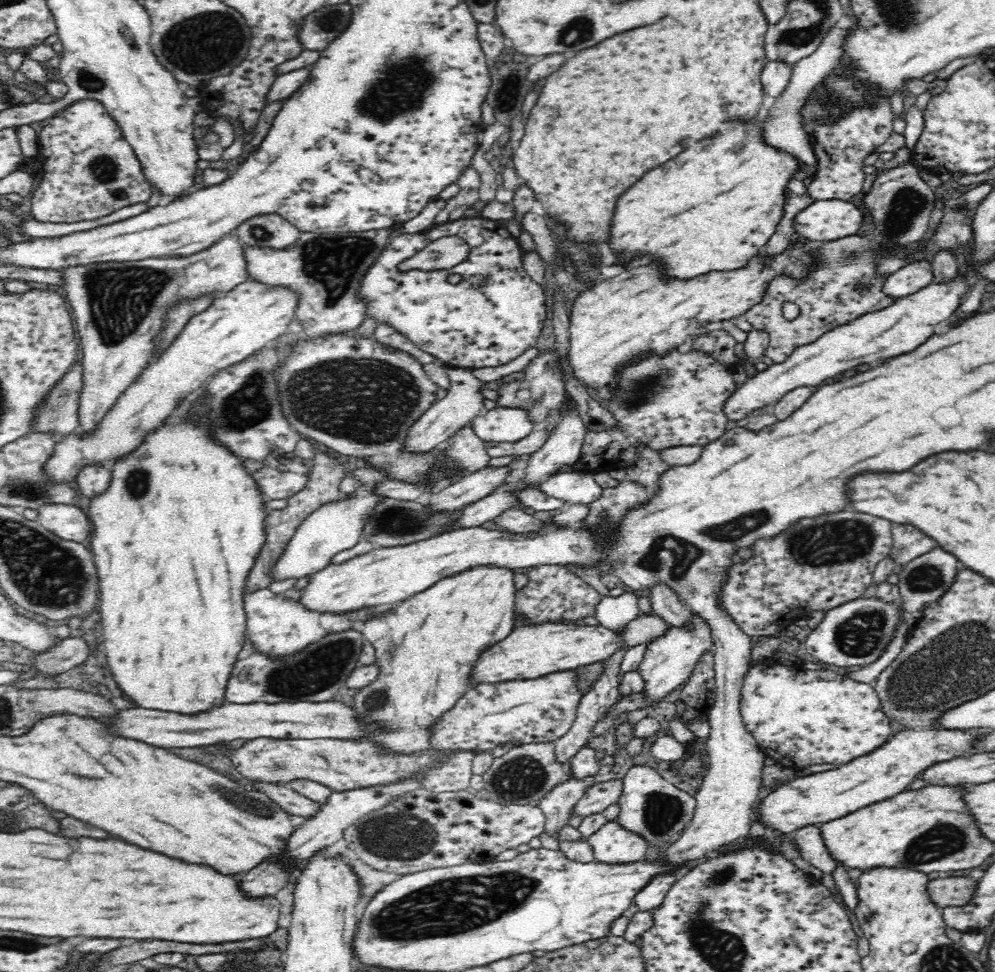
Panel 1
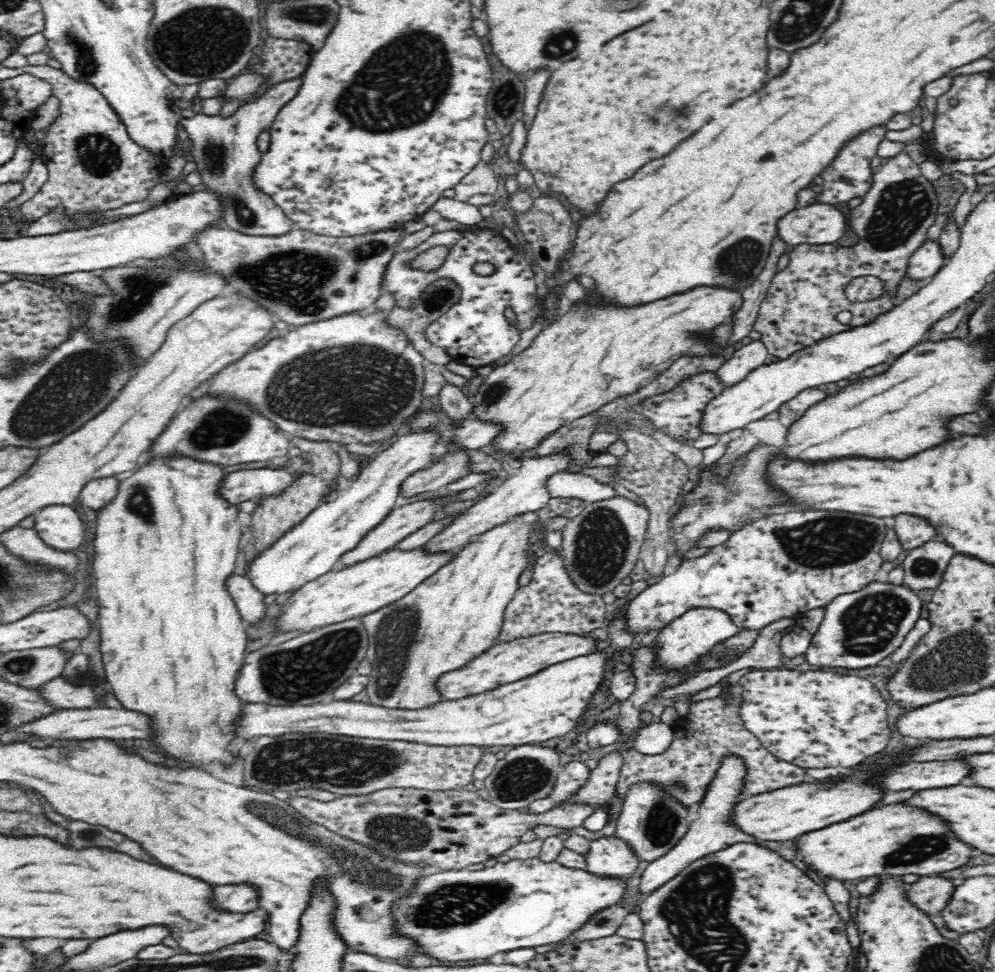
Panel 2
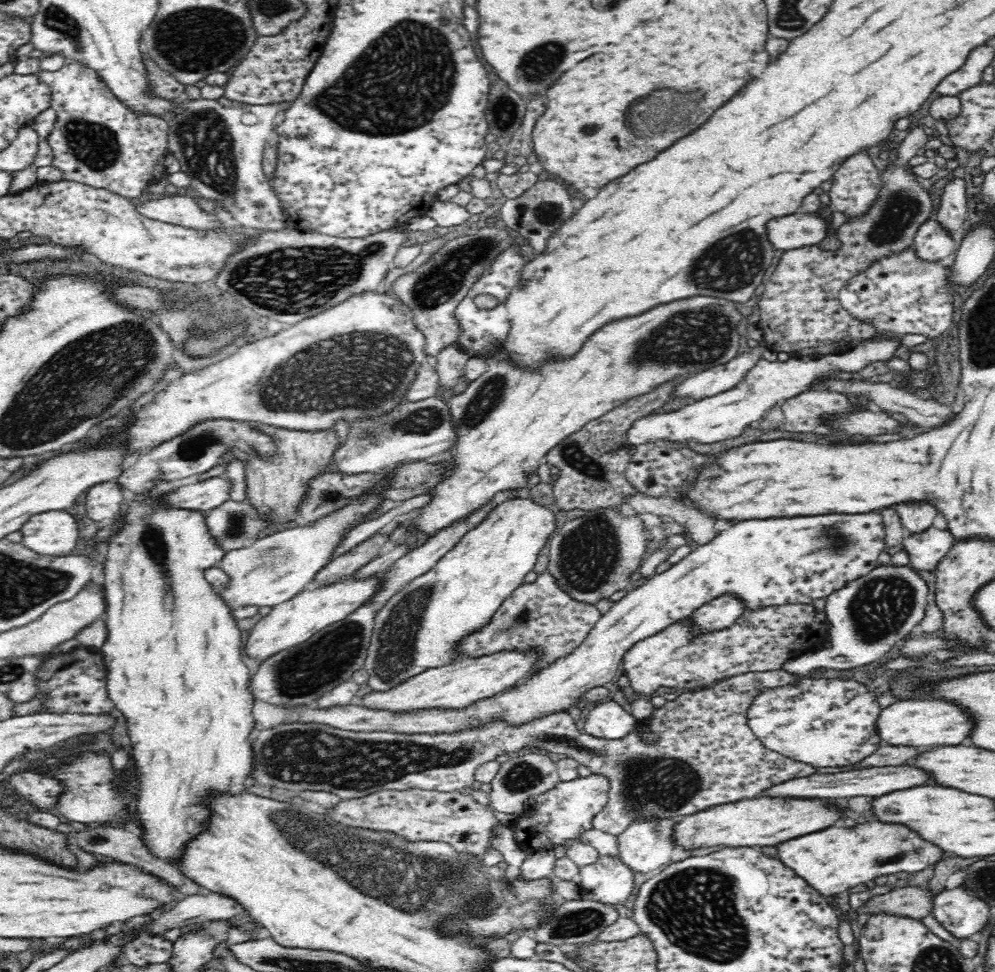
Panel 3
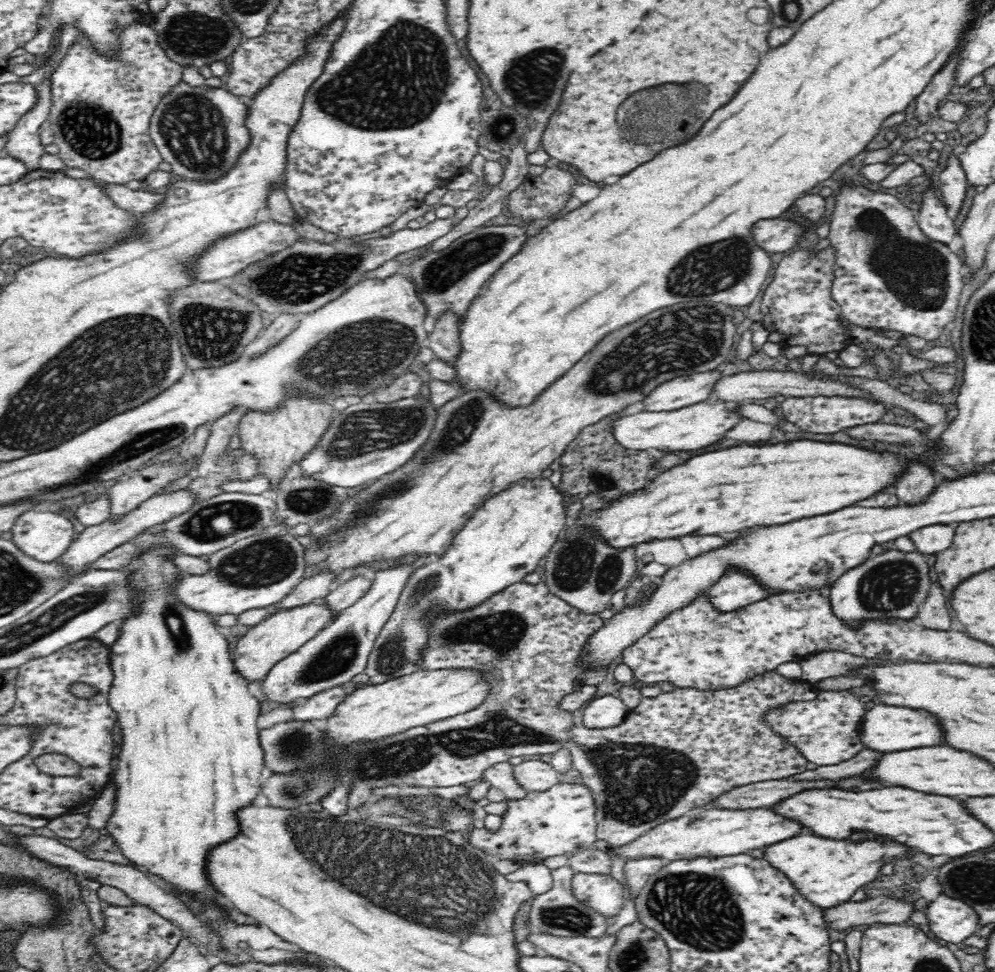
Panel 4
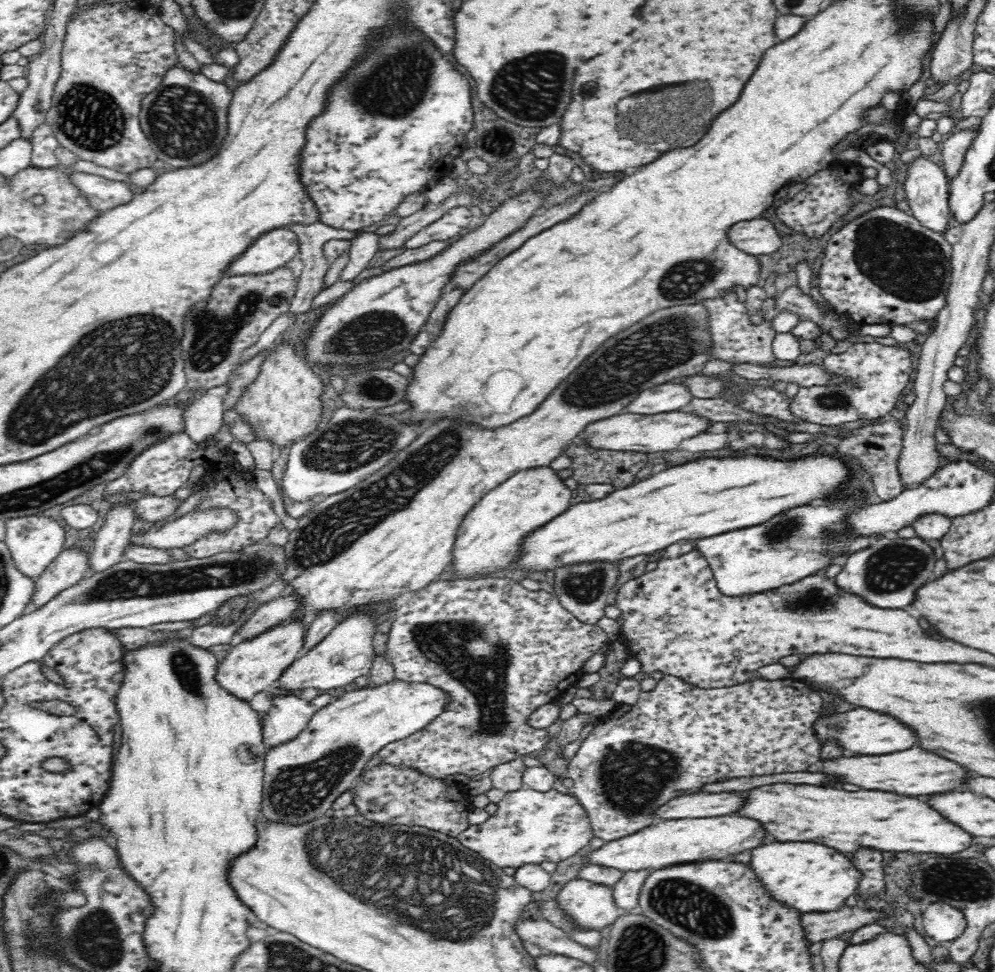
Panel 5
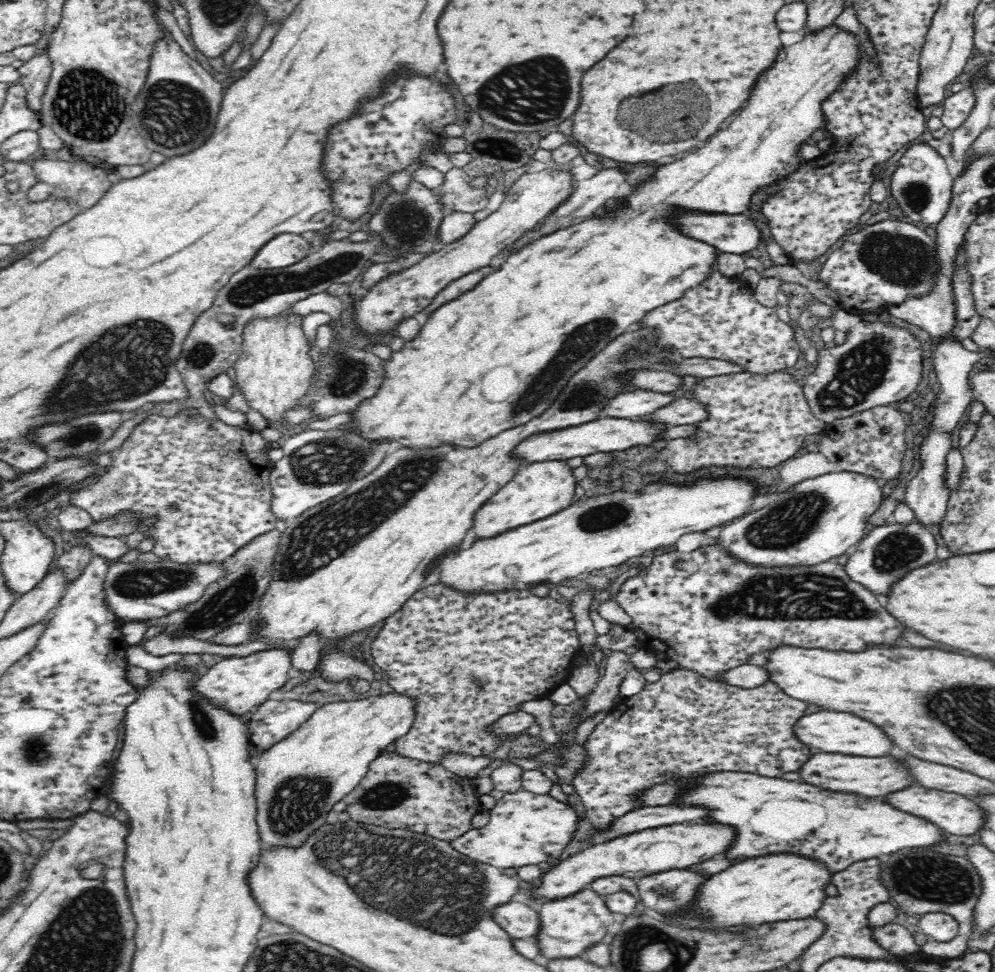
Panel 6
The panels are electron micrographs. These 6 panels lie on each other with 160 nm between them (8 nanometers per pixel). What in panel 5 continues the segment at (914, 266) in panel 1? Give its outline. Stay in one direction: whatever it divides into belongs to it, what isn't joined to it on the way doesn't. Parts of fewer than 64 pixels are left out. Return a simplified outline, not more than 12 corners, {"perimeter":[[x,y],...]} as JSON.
{"perimeter":[[914,160],[903,185],[923,227],[944,235],[953,224],[949,180],[941,167]]}

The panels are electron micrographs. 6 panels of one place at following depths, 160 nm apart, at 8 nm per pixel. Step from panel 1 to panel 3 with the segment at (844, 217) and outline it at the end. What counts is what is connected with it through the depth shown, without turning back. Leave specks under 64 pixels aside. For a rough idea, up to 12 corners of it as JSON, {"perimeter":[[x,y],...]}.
{"perimeter":[[818,213],[790,214],[768,224],[784,251],[820,244],[830,223]]}

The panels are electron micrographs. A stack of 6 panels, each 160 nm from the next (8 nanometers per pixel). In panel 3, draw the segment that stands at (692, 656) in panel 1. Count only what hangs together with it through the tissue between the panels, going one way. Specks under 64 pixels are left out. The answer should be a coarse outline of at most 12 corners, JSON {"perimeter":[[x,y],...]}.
{"perimeter":[[726,594],[689,616],[692,637],[733,626],[744,612]]}

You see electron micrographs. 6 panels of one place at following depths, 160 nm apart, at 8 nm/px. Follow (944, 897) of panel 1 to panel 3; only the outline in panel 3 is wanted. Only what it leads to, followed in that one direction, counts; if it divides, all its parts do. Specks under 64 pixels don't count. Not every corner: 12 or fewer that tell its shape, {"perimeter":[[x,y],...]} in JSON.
{"perimeter":[[904,885],[857,911],[921,919],[933,914],[928,886]]}

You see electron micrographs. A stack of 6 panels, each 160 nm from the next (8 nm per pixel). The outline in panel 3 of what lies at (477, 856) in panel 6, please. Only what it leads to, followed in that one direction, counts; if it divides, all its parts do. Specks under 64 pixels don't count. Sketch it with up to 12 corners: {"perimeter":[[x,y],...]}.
{"perimeter":[[604,773],[560,781],[509,825],[528,853],[579,839],[608,802]]}

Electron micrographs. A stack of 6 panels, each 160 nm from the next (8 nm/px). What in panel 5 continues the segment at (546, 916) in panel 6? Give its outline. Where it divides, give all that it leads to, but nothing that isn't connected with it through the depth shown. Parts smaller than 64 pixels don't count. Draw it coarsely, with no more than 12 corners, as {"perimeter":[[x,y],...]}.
{"perimeter":[[581,878],[557,895],[584,929],[602,930],[624,915],[613,887]]}

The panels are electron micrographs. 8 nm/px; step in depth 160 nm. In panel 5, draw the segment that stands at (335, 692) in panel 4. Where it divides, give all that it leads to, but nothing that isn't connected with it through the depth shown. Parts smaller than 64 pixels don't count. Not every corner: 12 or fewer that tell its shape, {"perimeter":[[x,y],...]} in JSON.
{"perimeter":[[274,697],[261,718],[263,744],[276,746],[306,730],[335,699]]}

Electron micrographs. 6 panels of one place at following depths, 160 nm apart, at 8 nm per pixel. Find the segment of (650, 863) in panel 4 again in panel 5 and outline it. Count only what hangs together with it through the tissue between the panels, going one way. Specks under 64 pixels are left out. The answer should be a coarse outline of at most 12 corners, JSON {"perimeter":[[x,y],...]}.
{"perimeter":[[648,868],[624,872],[613,884],[620,909],[638,906]]}

